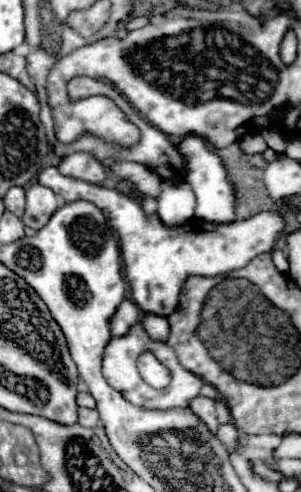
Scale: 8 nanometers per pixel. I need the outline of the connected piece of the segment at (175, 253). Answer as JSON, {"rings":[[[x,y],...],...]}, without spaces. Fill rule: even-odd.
{"rings":[[[48,166],[38,174],[38,184],[50,188],[54,194],[60,194],[64,202],[88,200],[100,210],[108,210],[108,222],[120,238],[124,274],[132,290],[132,300],[142,312],[156,316],[168,316],[176,310],[180,286],[188,274],[216,276],[226,274],[228,270],[238,270],[256,254],[272,252],[278,234],[284,230],[284,220],[276,212],[260,212],[252,218],[228,224],[212,224],[194,218],[188,222],[188,230],[182,226],[166,226],[158,214],[146,214],[138,198],[126,196],[116,188],[64,176],[54,166]]]}

